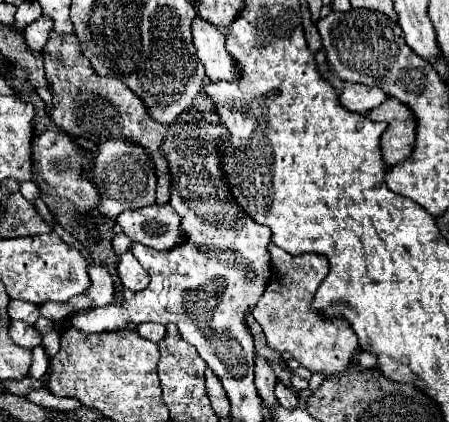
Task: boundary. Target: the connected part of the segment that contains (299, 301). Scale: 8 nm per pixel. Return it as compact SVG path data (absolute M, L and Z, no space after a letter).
M271 244L271 280L269 286L253 308L253 318L261 324L267 344L273 350L289 352L301 366L307 366L311 372L321 372L325 376L343 372L353 352L357 350L357 334L347 324L345 318L327 320L319 310L313 310L311 302L319 284L329 274L329 262L323 254L299 254L293 256L283 248Z

